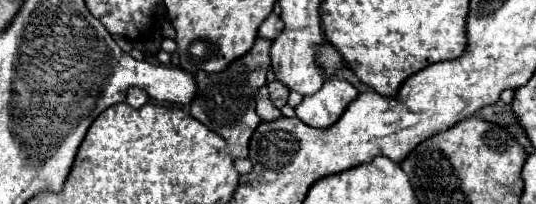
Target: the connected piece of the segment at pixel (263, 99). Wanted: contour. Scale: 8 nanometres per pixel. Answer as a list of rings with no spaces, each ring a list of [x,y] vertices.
[[[261,86],[257,96],[255,96],[255,102],[257,102],[257,114],[263,118],[263,120],[275,120],[281,116],[279,110],[275,110],[275,106],[271,106],[271,100],[269,100],[269,92],[267,92],[267,86]]]

